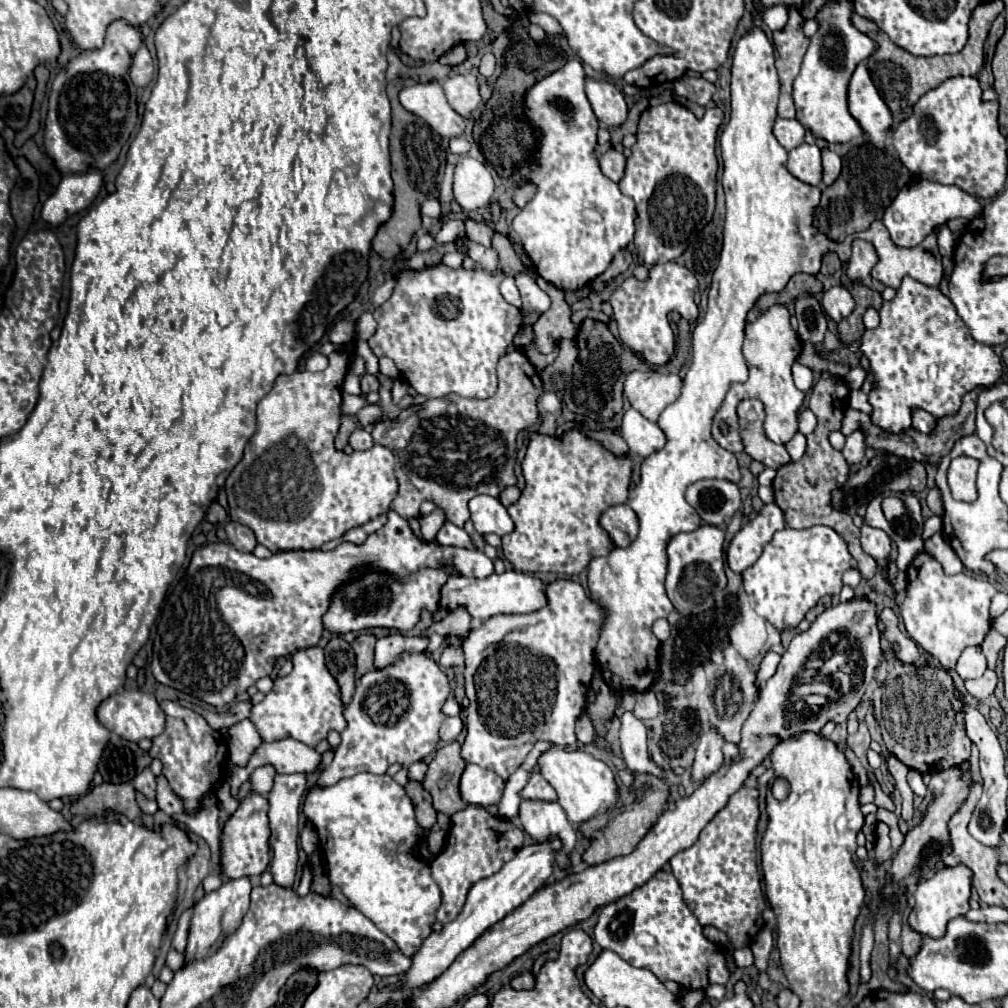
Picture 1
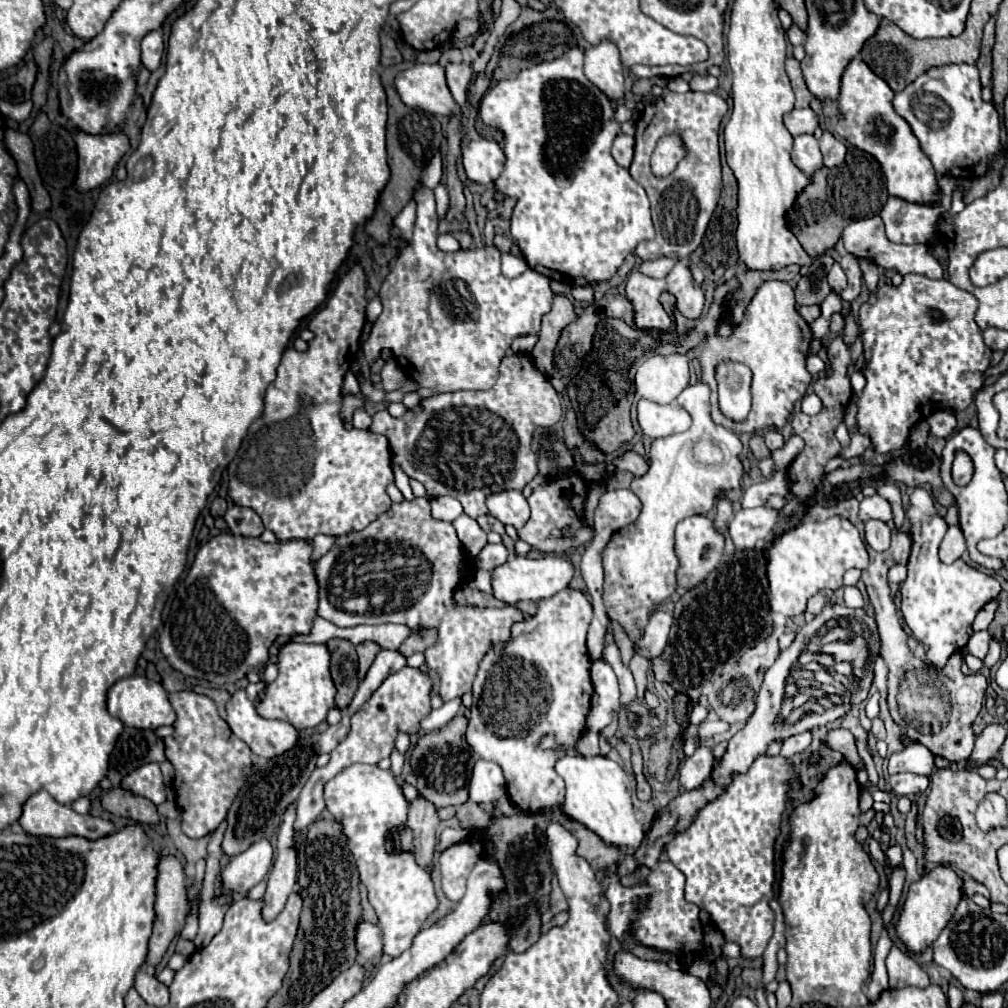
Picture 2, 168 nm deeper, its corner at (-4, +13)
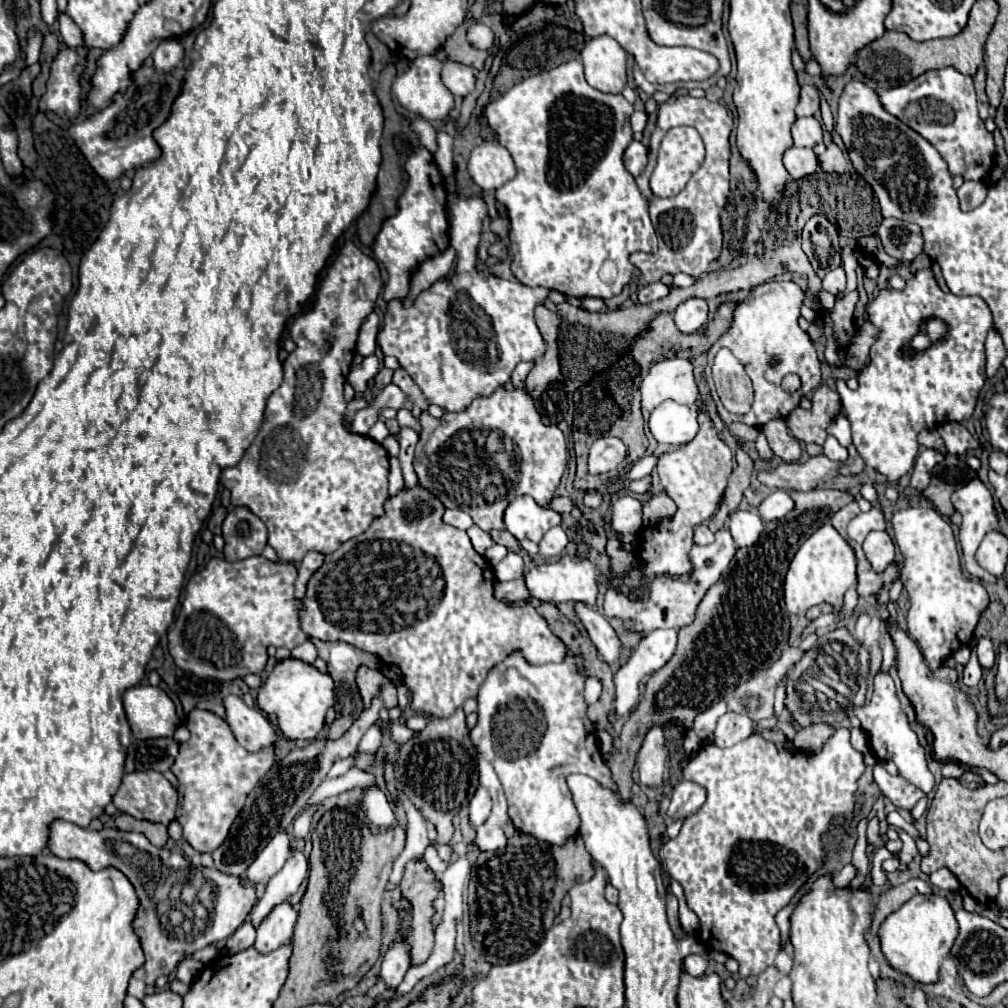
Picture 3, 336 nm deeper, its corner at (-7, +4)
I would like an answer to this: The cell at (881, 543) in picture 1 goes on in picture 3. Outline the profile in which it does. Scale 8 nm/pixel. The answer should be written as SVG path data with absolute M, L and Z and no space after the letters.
M870 532L864 540L864 554L876 572L884 572L894 560L896 548L888 532Z

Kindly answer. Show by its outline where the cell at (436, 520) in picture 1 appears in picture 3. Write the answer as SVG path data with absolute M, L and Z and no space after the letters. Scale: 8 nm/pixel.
M448 510L444 514L444 522L454 526L454 528L460 528L460 530L468 530L474 524L472 518L466 512L462 512L462 510Z

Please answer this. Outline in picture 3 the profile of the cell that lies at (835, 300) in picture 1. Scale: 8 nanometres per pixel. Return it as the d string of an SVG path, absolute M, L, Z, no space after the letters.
M838 266L834 270L830 270L824 278L822 278L822 288L832 292L834 296L842 294L844 288L846 288L846 274L844 274L844 268Z

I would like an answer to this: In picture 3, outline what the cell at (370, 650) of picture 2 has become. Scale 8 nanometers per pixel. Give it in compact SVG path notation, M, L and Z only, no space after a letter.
M368 666L358 668L356 686L364 700L364 708L368 708L370 700L374 700L374 696L378 696L378 688L382 688L382 684L384 684L384 676L378 670L372 670Z

